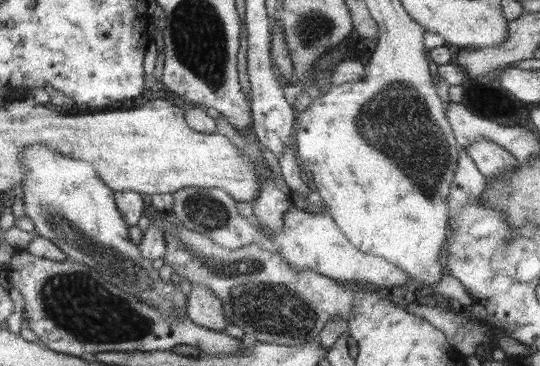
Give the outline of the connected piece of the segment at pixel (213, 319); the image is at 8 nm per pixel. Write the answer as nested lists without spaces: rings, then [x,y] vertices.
[[[192,285],[186,302],[185,312],[190,320],[201,328],[224,332],[227,317],[223,315],[223,305],[211,290],[203,286]]]

